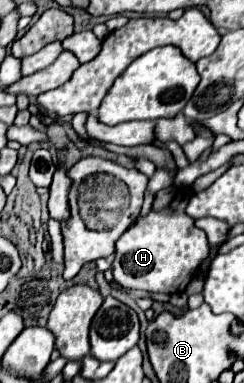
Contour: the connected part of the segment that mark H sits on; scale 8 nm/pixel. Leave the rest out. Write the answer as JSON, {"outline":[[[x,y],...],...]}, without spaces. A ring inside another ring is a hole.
{"outline":[[[177,189],[169,207],[163,211],[151,209],[147,217],[139,219],[119,237],[113,261],[113,277],[117,283],[127,289],[143,289],[169,295],[185,291],[187,283],[197,275],[203,259],[209,255],[209,241],[205,231],[197,229],[193,219],[185,213],[185,203],[189,201],[191,193],[191,189]]]}

